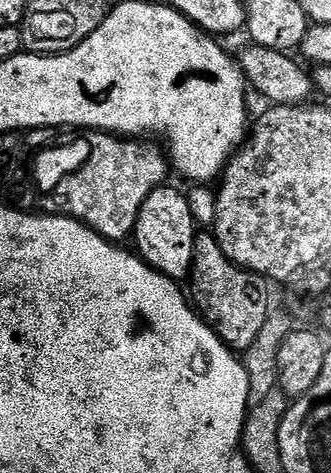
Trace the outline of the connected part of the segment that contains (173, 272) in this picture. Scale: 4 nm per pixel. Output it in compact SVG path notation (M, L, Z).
M169 187L157 188L145 199L139 210L137 225L133 227L131 240L132 243L137 243L137 248L135 247L136 255L140 256L145 263L150 264L157 272L162 272L169 279L181 282L184 281L184 276L186 279L193 270L193 251L197 245L198 229L195 227L191 209L187 204L186 193L181 190L176 192L175 189Z

